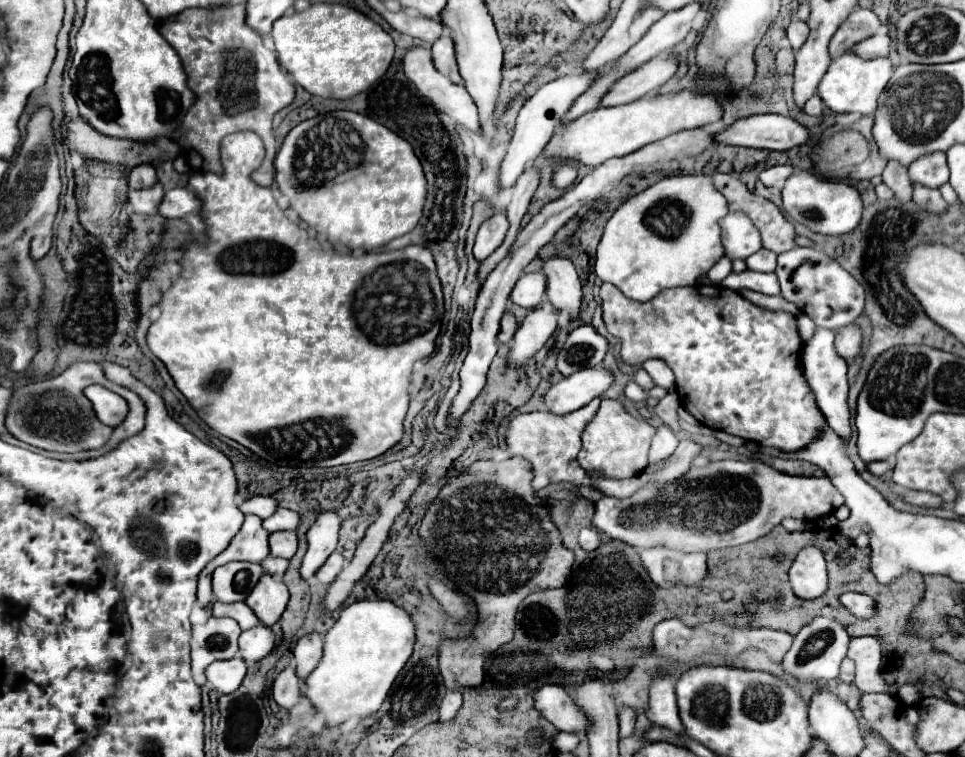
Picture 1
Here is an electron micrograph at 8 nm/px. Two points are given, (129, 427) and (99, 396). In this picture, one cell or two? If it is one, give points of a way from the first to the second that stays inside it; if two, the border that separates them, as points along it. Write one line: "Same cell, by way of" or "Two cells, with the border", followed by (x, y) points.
Two cells, with the border (106, 387), (108, 390), (123, 396), (123, 399), (126, 399), (129, 404), (126, 420), (116, 427)

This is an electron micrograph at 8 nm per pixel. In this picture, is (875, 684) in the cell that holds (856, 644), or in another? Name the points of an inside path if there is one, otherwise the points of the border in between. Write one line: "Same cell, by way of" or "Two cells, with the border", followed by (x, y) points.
Same cell, by way of (866, 664)

